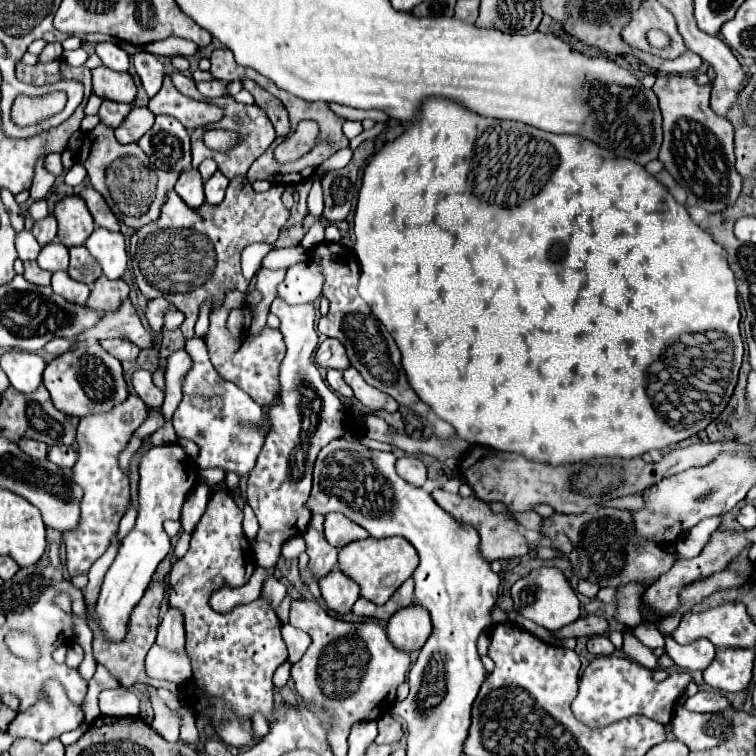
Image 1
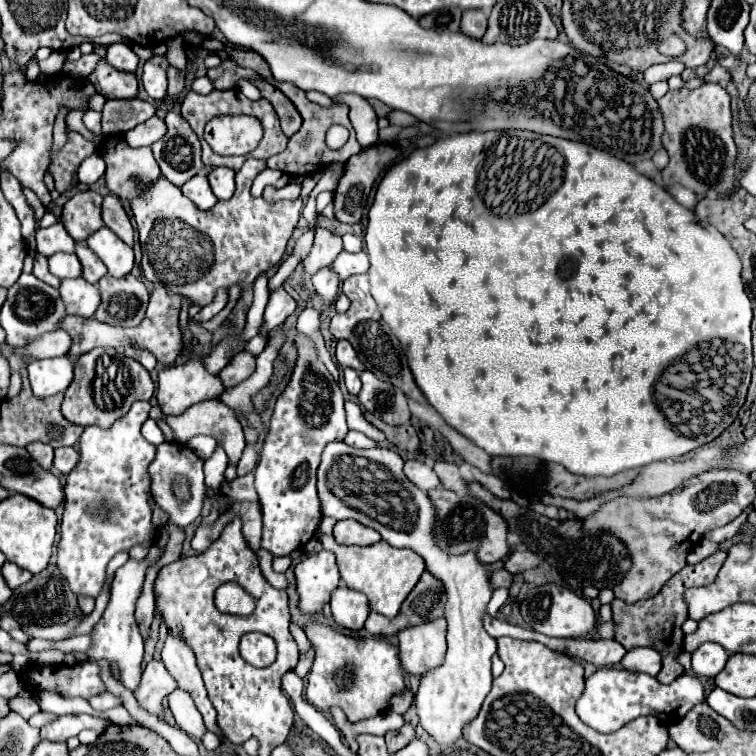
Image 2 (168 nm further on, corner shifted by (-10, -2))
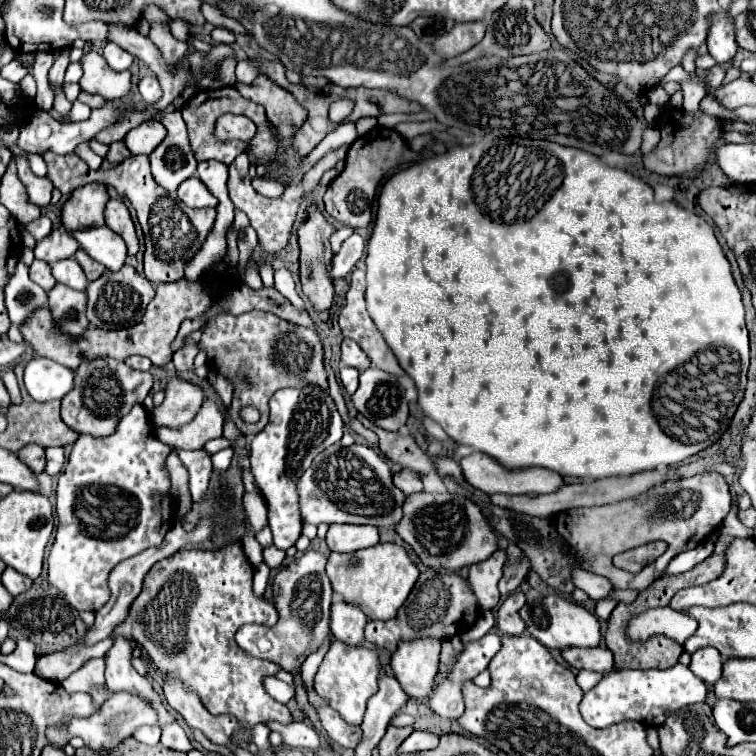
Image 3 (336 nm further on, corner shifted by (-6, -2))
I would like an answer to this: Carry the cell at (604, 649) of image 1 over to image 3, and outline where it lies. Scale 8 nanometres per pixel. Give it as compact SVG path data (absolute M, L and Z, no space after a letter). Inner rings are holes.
M568 647L562 649L562 657L576 669L610 671L614 667L614 655L606 647Z

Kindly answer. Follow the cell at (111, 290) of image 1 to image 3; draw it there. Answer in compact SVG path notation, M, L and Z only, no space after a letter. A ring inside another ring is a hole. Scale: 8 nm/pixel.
M124 265L120 271L104 271L86 289L88 293L88 321L102 329L126 329L140 323L148 303L154 299L150 281L140 275L134 267Z

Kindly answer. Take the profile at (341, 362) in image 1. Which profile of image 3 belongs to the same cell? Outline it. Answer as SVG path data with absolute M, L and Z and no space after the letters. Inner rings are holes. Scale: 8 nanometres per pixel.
M344 339L342 341L342 363L348 367L354 367L358 371L364 371L370 367L368 357L364 355L364 351L358 347L358 343L354 343L352 339Z

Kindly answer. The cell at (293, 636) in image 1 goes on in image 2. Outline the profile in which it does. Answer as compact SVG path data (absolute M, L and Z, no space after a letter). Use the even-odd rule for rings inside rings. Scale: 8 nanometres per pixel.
M310 647L308 649L308 653L306 653L306 657L304 659L300 659L300 663L298 663L298 667L294 669L294 673L302 679L308 671L310 671L310 667L312 667L312 661L314 661L314 649Z

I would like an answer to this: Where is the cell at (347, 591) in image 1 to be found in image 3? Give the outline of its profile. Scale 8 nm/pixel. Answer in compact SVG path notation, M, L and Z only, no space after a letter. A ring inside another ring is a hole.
M336 599L330 611L330 629L334 637L346 645L362 645L364 643L364 625L368 617L360 611L360 607L344 603Z

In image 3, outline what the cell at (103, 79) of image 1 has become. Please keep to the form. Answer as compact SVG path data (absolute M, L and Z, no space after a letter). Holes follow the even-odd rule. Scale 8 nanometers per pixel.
M96 51L86 53L82 59L84 75L80 87L86 93L102 95L104 99L122 99L130 91L130 71L112 71L104 57Z

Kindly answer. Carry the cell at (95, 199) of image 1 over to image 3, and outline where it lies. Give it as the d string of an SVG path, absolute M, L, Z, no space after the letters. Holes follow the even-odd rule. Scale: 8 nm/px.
M110 199L106 203L104 209L104 217L106 217L106 225L116 231L128 245L128 255L136 255L138 253L138 237L134 231L134 223L130 219L130 213L126 209L126 205L122 201Z

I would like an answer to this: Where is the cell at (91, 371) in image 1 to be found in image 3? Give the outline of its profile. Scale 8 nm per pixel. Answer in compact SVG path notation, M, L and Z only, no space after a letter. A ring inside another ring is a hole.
M96 355L82 363L82 367L76 371L72 391L62 397L62 421L78 433L88 433L92 437L110 435L116 429L116 423L136 403L142 403L146 399L150 389L152 389L150 373L136 371L128 367L124 361L106 355Z

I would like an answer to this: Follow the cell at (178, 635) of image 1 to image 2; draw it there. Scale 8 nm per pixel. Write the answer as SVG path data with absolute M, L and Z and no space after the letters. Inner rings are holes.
M168 635L166 643L164 643L164 649L162 649L162 663L166 665L168 673L176 679L178 689L184 689L192 695L192 699L196 703L196 709L202 713L204 725L208 727L208 731L222 737L222 731L216 725L216 711L214 711L214 707L212 707L212 703L206 695L202 675L196 667L196 657L194 657L192 649L186 645L186 641L182 637Z

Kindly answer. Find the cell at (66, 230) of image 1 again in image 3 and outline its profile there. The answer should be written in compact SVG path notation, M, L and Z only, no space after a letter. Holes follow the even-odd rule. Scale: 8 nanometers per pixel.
M90 183L78 187L62 205L62 227L70 233L104 225L104 205L108 201L106 185Z

